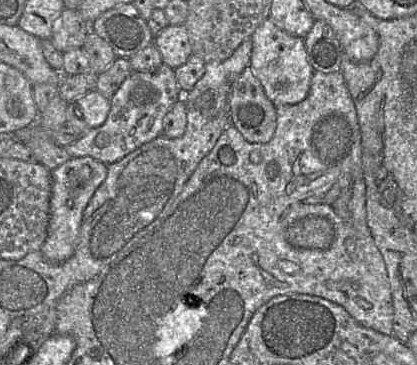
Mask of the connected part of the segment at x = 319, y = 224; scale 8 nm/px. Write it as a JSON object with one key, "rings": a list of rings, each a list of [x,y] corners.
{"rings":[[[307,216],[289,226],[287,238],[292,245],[299,248],[327,249],[333,241],[334,230],[328,219]]]}

